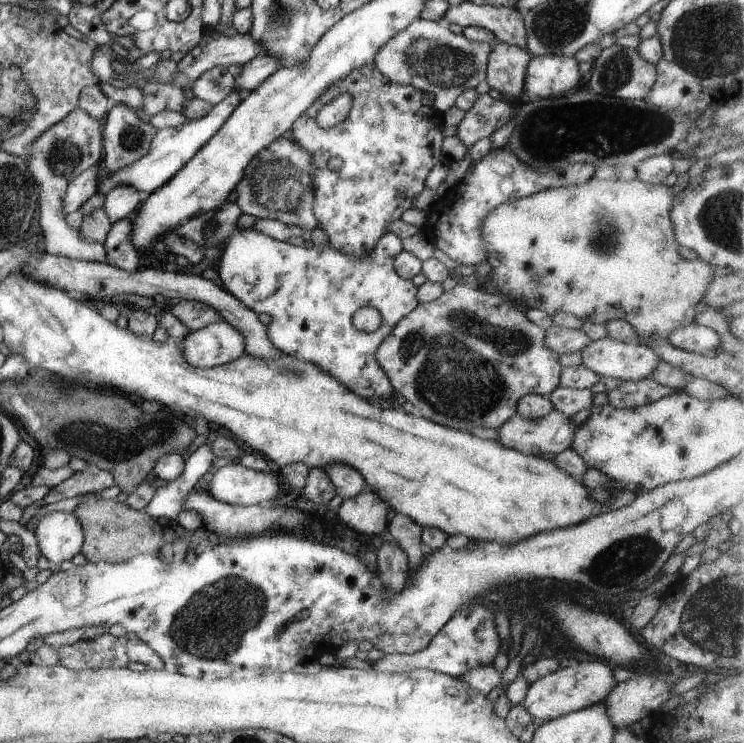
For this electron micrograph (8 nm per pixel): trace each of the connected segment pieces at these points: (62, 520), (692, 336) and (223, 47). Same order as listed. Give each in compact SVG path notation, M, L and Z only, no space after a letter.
M49 512L31 529L41 554L54 564L70 561L82 551L84 532L73 512Z
M696 323L674 330L667 341L675 348L700 355L713 355L723 346L716 330Z
M207 29L202 34L200 42L197 46L194 46L193 50L190 50L180 62L178 62L178 70L174 74L174 80L171 84L176 84L180 88L184 89L186 86L191 86L208 70L218 65L228 67L230 65L244 65L245 62L250 62L262 53L265 53L264 46L260 42L254 40L252 34L237 34L236 36L229 37L226 34L220 34L220 32L214 29Z

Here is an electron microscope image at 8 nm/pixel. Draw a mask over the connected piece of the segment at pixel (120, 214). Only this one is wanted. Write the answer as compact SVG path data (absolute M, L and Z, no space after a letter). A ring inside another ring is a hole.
M122 184L112 188L104 202L103 210L108 214L111 224L122 220L130 212L136 212L140 205L147 199L148 194L141 192L134 186Z

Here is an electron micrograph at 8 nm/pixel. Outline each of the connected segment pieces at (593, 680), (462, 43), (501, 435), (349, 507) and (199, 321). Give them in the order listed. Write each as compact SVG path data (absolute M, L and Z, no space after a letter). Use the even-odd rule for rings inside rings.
M597 659L574 662L571 666L560 668L529 684L522 706L533 719L540 718L546 722L582 710L586 706L604 702L610 690L614 690L617 684L612 672L606 664L598 662Z
M417 18L394 38L390 38L386 46L382 46L382 50L378 50L374 62L378 70L391 82L410 84L424 93L434 94L436 97L433 102L434 107L444 114L448 108L456 105L456 98L464 90L474 90L480 82L486 79L487 62L492 53L492 45L490 42L468 40L462 34L453 34L449 31L449 24L445 22Z
M553 409L543 418L523 418L519 413L514 414L500 429L498 429L498 442L506 448L515 449L523 454L537 455L559 454L570 447L576 434L576 424L572 418Z
M367 488L362 494L343 501L336 518L355 532L376 536L386 535L387 516L390 515L384 502L374 494L372 488Z
M182 300L173 303L171 314L174 314L190 331L198 331L210 324L222 321L223 317L212 306L200 302Z

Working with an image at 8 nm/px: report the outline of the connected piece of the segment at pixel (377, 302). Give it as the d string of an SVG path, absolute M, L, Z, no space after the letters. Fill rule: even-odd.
M225 202L211 219L216 226L212 230L203 230L205 248L221 246L222 255L217 264L219 285L257 315L270 315L272 320L266 326L268 338L272 346L278 348L282 354L320 366L324 372L338 378L343 386L348 386L358 396L379 397L384 401L394 399L390 380L378 365L376 350L390 336L394 326L419 302L413 280L401 278L394 268L394 260L403 252L403 241L392 232L386 233L366 258L354 258L328 245L314 245L312 248L292 246L286 241L258 234L252 228L240 230L236 226L240 214L243 213L238 204ZM362 307L375 308L381 315L380 326L372 333L362 332L354 327L353 315Z

